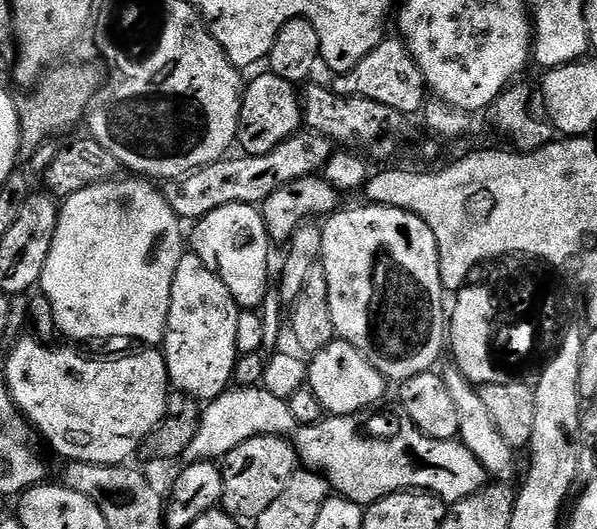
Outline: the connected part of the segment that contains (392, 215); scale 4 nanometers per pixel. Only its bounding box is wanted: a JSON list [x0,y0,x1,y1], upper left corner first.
[319,206,447,381]

